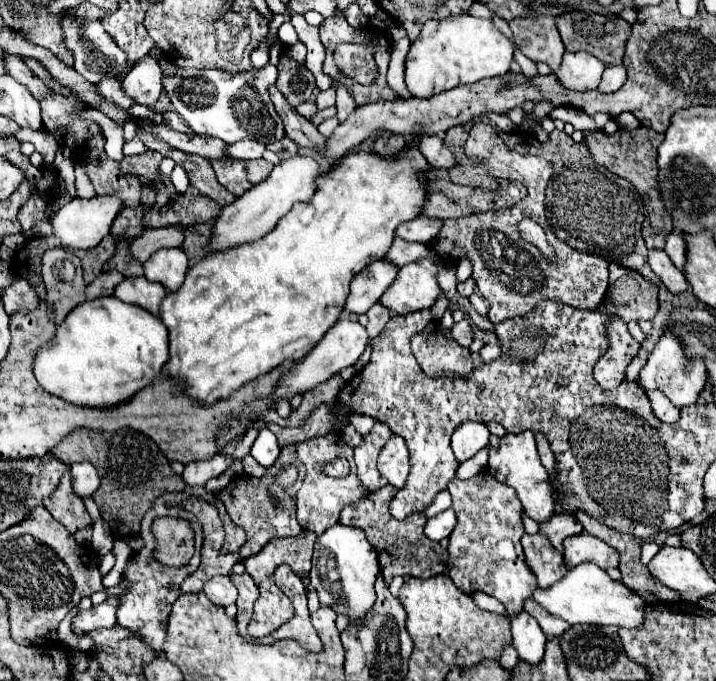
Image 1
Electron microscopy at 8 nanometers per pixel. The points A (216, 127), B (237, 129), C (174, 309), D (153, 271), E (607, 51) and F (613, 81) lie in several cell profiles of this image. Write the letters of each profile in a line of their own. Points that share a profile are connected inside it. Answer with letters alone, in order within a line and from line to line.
A B
C
D
E
F

